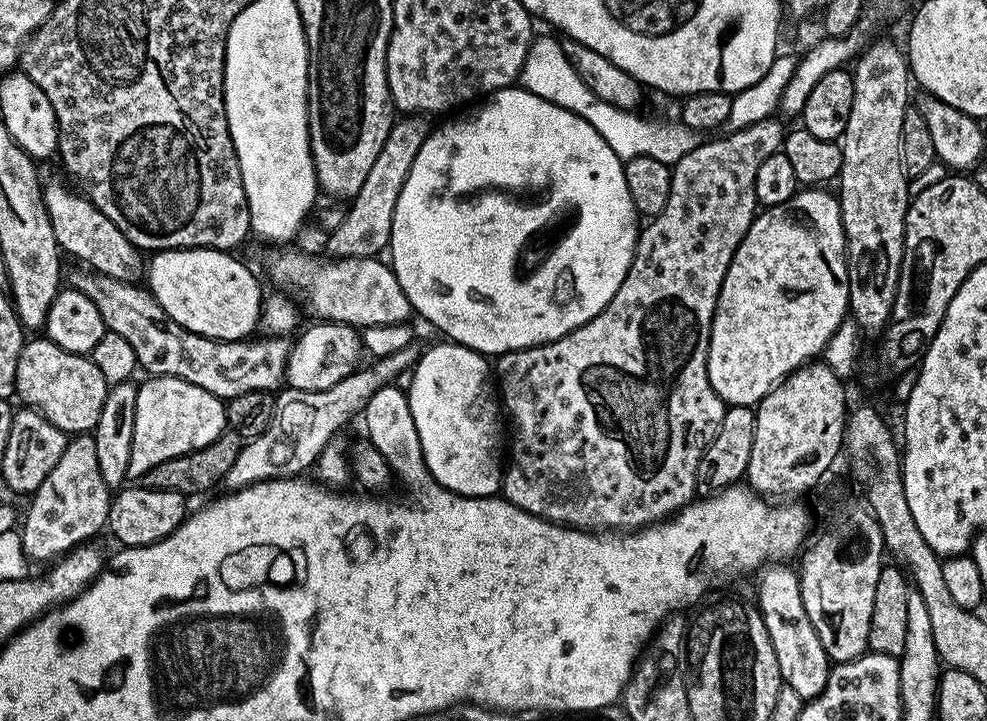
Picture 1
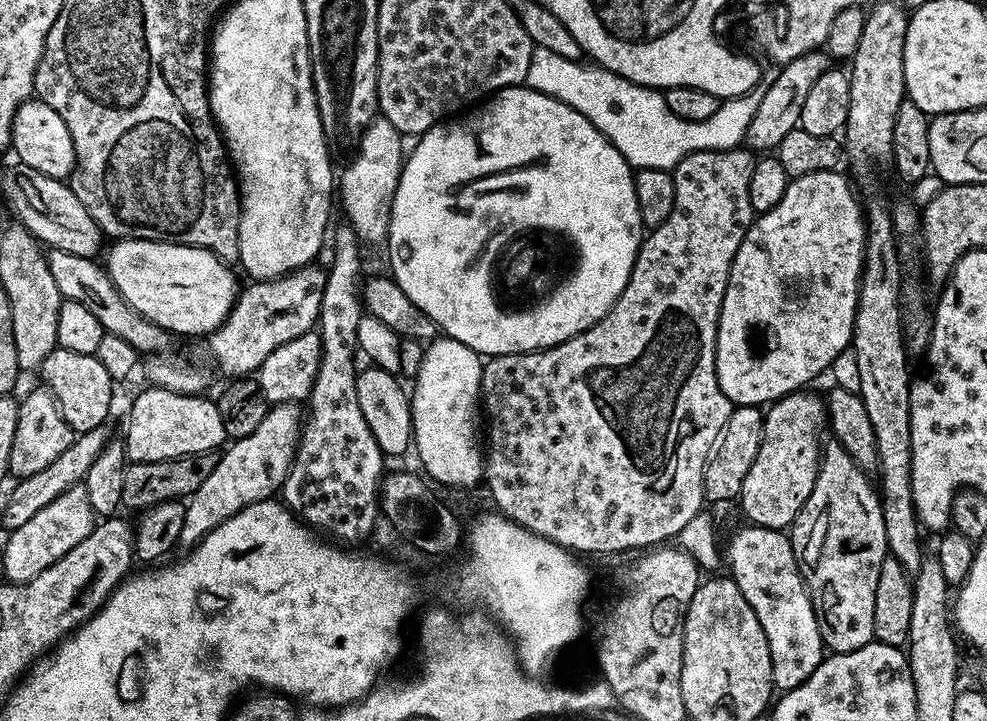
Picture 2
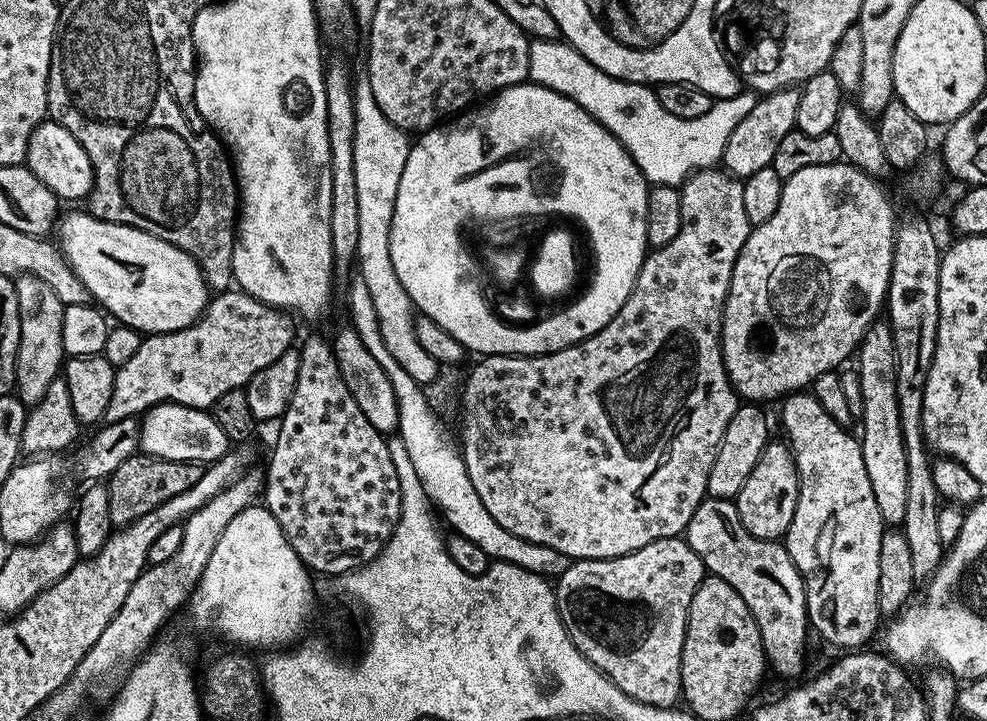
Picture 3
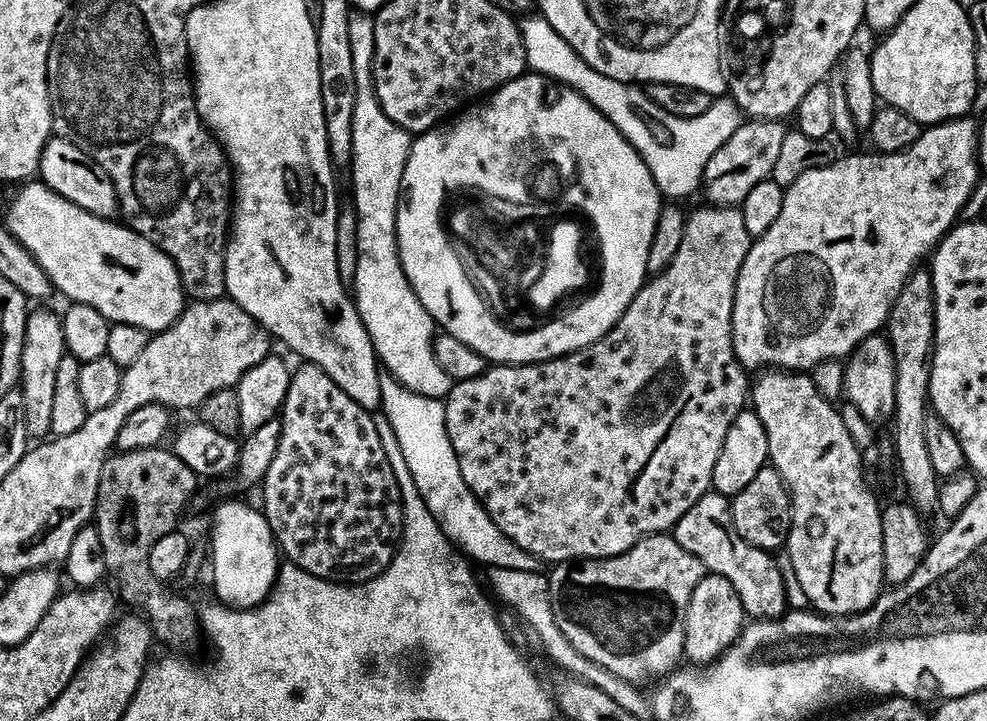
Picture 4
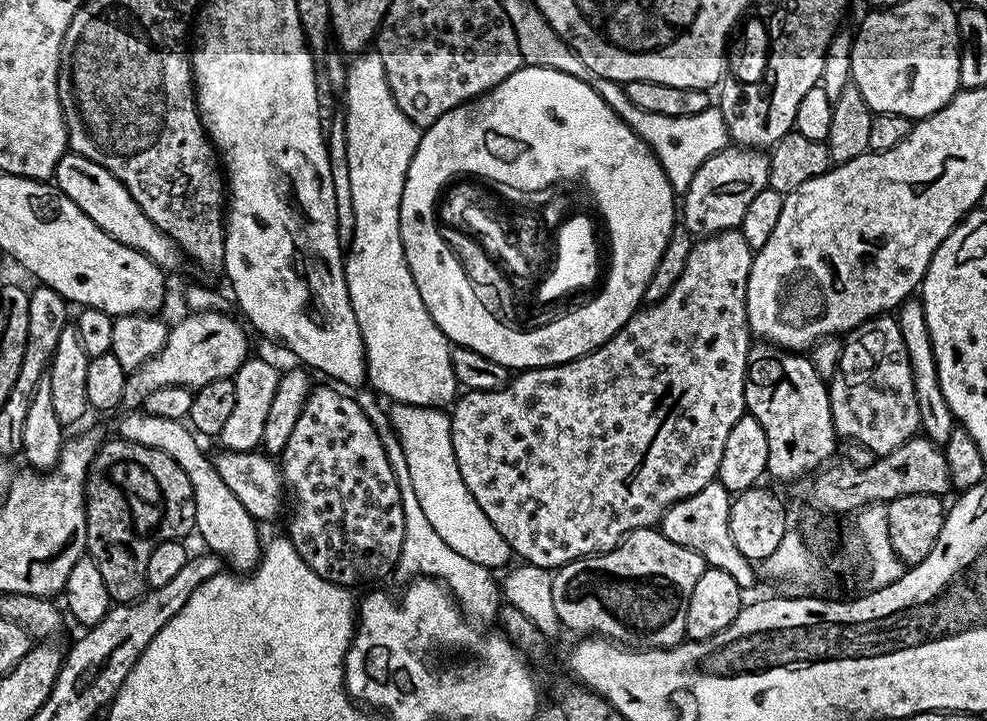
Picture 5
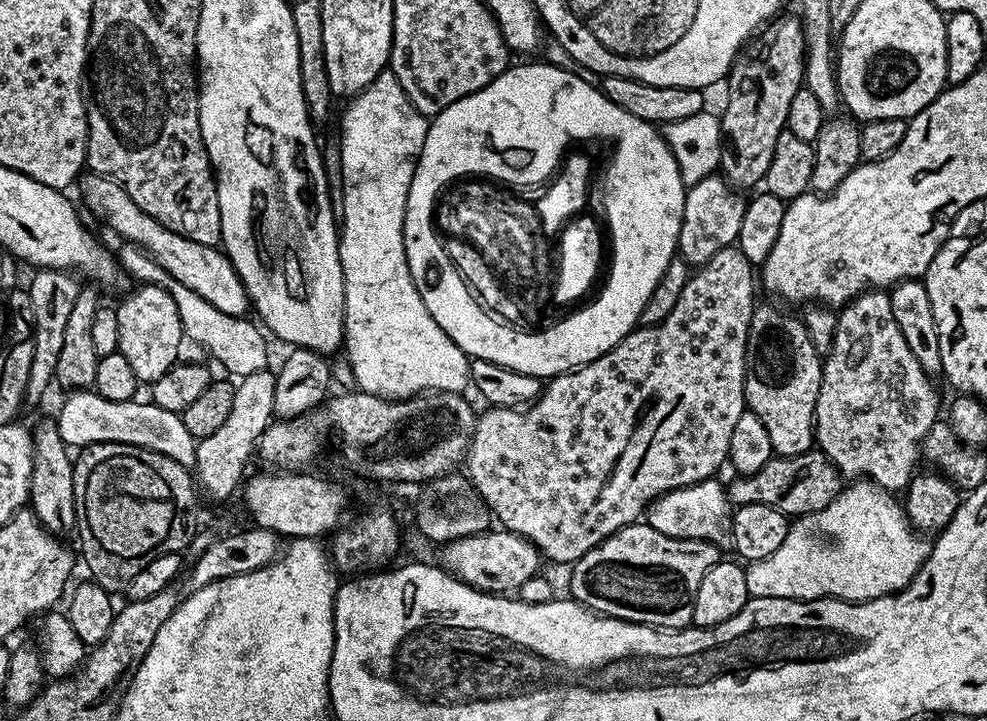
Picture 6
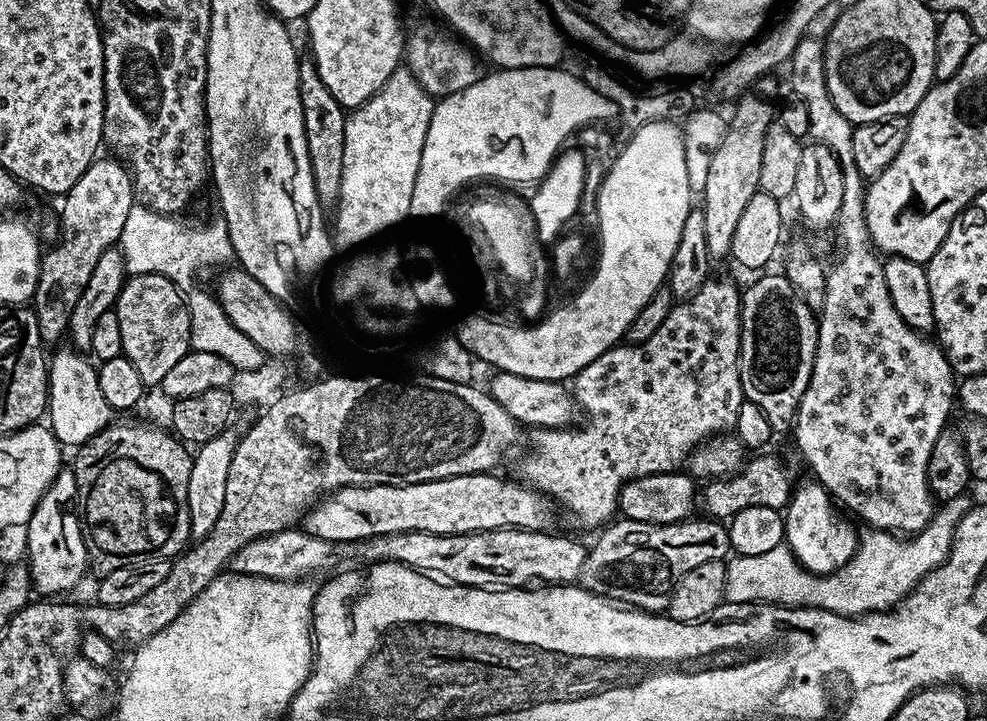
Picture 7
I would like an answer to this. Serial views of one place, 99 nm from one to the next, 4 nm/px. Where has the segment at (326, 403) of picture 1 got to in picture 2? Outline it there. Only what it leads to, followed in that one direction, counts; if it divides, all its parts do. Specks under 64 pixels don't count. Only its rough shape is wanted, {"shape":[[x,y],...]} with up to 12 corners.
{"shape":[[271,405],[219,453],[187,497],[195,548],[246,506],[275,497],[296,457],[302,412]]}

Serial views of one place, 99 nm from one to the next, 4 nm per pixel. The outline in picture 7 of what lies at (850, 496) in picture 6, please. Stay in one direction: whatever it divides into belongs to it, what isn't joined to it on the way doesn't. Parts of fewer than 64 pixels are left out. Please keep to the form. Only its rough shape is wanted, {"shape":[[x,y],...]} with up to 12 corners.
{"shape":[[967,495],[911,538],[859,537],[846,567],[807,572],[787,543],[727,561],[741,604],[843,616],[904,603],[952,549]]}

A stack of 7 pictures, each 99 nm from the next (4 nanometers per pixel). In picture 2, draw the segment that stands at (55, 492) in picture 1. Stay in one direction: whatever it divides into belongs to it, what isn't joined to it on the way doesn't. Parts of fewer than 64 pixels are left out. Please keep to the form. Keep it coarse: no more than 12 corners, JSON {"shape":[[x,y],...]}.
{"shape":[[83,483],[7,533],[3,579],[25,584],[97,523]]}

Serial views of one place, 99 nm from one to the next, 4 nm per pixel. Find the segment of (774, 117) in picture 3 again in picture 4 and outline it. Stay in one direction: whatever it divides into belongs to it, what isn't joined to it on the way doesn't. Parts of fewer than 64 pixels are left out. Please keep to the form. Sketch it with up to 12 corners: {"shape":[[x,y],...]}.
{"shape":[[743,121],[706,164],[702,192],[738,206],[769,179],[787,131]]}

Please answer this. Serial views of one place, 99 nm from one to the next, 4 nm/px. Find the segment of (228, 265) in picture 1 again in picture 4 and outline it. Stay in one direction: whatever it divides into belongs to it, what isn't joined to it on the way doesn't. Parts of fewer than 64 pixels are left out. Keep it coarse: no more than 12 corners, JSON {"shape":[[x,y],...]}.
{"shape":[[24,182],[7,228],[57,293],[166,330],[176,263],[115,219]]}

